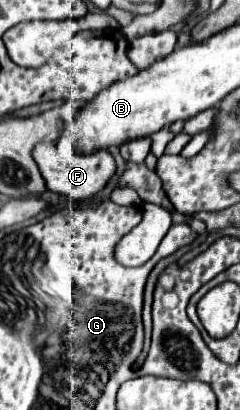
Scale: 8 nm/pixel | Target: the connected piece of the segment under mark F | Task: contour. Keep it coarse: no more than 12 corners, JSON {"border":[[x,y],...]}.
{"border":[[57,142],[33,158],[47,189],[93,198],[117,170],[107,150],[77,156]]}

